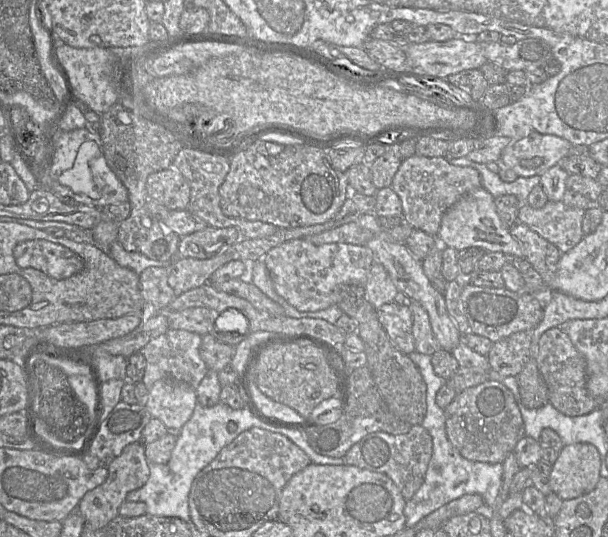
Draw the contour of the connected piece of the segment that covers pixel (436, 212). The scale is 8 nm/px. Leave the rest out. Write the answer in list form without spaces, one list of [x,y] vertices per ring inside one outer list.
[[[415,154],[402,161],[391,187],[401,200],[403,219],[413,229],[437,236],[445,211],[464,194],[481,187],[481,176],[475,168],[452,165],[445,157]]]

